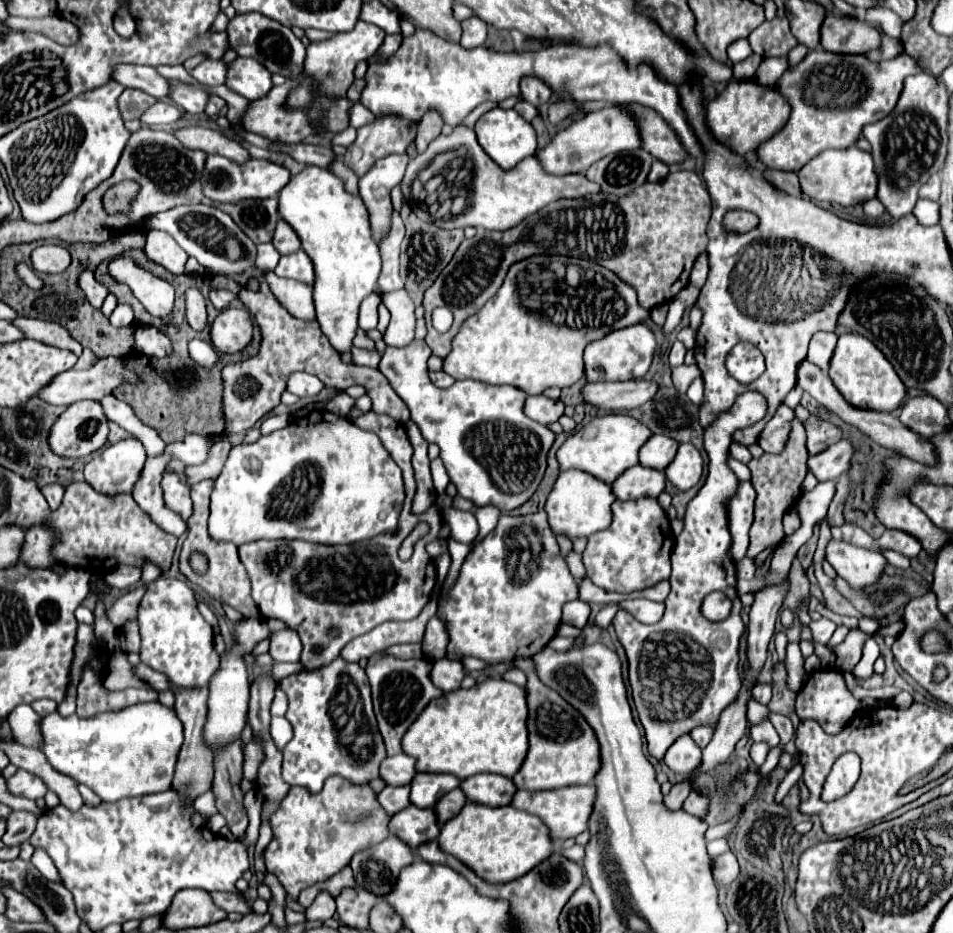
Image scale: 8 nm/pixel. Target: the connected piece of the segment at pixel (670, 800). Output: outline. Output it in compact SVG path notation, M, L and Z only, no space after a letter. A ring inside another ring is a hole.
M683 781L683 783L673 785L673 787L671 787L671 791L669 791L669 795L665 795L665 797L663 797L665 807L667 807L669 811L681 809L681 807L683 807L683 801L685 801L685 799L687 799L687 795L689 795L689 789L691 789L689 781Z

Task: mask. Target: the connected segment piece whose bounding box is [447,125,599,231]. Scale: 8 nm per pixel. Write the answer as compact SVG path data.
M461 125L455 127L453 137L447 141L451 141L451 149L455 145L457 145L457 149L465 147L469 157L473 159L473 189L471 189L473 201L471 201L471 209L467 209L463 215L453 219L455 225L459 225L459 227L481 227L481 229L489 229L489 231L505 231L509 227L515 227L525 217L529 217L531 213L539 211L541 207L545 207L557 199L573 199L573 197L581 197L581 195L589 195L589 193L599 193L597 183L591 183L581 173L575 173L575 175L547 173L535 155L525 157L521 163L517 163L517 167L505 171L483 151L483 147L475 139L475 133Z

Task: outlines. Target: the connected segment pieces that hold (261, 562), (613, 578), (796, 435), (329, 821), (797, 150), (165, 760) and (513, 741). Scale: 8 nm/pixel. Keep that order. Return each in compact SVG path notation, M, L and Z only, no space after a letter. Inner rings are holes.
M375 411L363 413L353 423L365 431L377 433L377 437L381 439L385 449L391 453L393 461L403 471L407 497L405 497L405 505L403 505L403 511L399 517L397 531L395 533L381 533L369 541L361 541L361 543L353 543L353 545L319 545L319 543L315 545L315 543L307 543L307 541L275 539L275 541L251 541L251 543L245 543L239 547L239 557L249 573L249 579L253 585L253 599L255 599L261 615L281 619L299 633L303 645L300 661L307 671L323 667L325 663L331 663L333 659L339 657L339 651L351 639L355 639L363 633L369 633L371 629L375 629L377 625L381 625L385 621L411 621L411 619L415 619L421 613L421 609L425 607L425 603L429 601L429 595L435 587L435 563L427 555L425 545L429 541L435 541L435 537L441 529L441 515L439 515L437 507L431 507L425 515L411 513L411 501L415 495L415 477L413 477L413 467L411 467L413 447L409 443L405 427L401 423L397 423L395 419L391 419L389 415L377 415ZM417 523L427 523L429 531L427 531L427 535L423 535L415 543L413 557L409 561L401 561L397 551ZM315 647L321 647L323 651L317 655L313 651Z
M617 499L613 503L613 523L607 527L607 531L597 531L589 535L589 543L583 553L583 563L587 569L587 577L597 587L603 587L605 591L631 593L645 587L653 587L663 579L669 579L671 551L673 535L669 519L657 503L657 499Z
M795 419L783 453L779 453L779 455L765 453L761 459L753 459L749 463L751 483L753 483L753 489L757 493L757 499L755 499L755 521L751 527L751 545L749 545L747 557L755 559L763 549L783 541L785 535L783 535L781 519L795 505L795 501L801 495L799 487L801 487L805 473L807 473L807 457L809 457L809 453L805 447L805 429L799 423L799 419Z
M329 777L319 793L293 787L283 799L281 809L271 817L273 839L265 849L267 871L297 899L301 889L325 881L341 871L341 867L347 867L357 851L387 839L389 819L369 785L353 785L343 777Z
M823 49L809 51L807 57L799 65L789 67L777 83L777 89L789 99L793 113L791 113L787 125L777 135L773 135L769 141L759 145L759 149L757 149L759 159L769 169L799 171L807 161L811 161L825 149L847 149L847 147L855 145L857 139L861 137L861 131L865 125L877 123L893 111L893 107L897 105L897 99L901 95L905 77L915 75L919 71L921 71L921 67L907 53L903 53L895 59L889 59L889 61L871 63L863 55L835 55L835 53L829 53Z
M139 703L117 713L101 713L93 719L61 717L53 711L41 719L39 731L43 739L41 751L51 767L87 785L107 803L167 791L183 745L181 721L173 709L161 703Z
M487 679L471 689L457 689L433 699L409 727L403 751L417 759L417 771L448 773L461 779L479 773L513 777L529 749L527 691L515 683Z

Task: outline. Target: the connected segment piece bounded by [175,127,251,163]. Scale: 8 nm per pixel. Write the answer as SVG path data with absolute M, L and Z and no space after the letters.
M185 127L175 131L175 135L189 149L201 149L209 155L223 155L235 163L245 163L247 159L251 159L249 153L235 139L223 135L221 131L211 131L203 127Z

